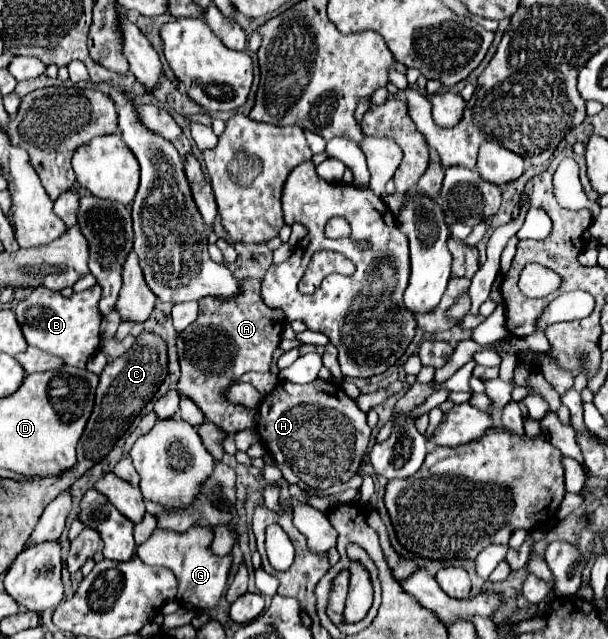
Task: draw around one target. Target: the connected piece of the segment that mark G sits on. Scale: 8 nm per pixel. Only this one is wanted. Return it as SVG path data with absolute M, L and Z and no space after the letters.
M192 525L186 533L174 533L170 529L154 529L148 541L138 545L136 555L150 567L170 569L178 579L176 601L182 607L190 607L200 613L218 605L226 589L228 573L232 567L232 553L218 557L210 551L212 539L214 539L214 533L212 533L212 527L208 525Z

